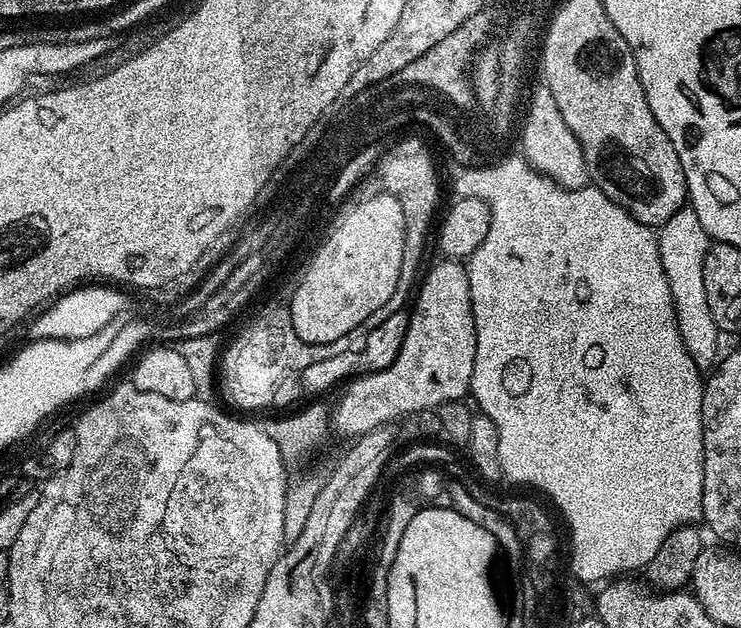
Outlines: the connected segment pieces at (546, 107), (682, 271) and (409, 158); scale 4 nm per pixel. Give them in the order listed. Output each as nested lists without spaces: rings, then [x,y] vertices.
[[[546,86],[531,93],[526,104],[526,115],[523,117],[523,131],[518,141],[524,149],[522,155],[542,176],[548,176],[564,188],[582,188],[589,183],[590,177],[584,148],[580,140],[566,126],[566,118],[558,110],[558,102],[554,102],[554,94]]]
[[[685,206],[658,228],[660,241],[660,257],[662,268],[666,270],[666,282],[670,282],[672,304],[676,308],[678,326],[682,334],[682,342],[686,350],[696,360],[701,370],[711,370],[721,359],[720,327],[714,322],[714,314],[710,314],[710,302],[706,302],[706,254],[710,247],[710,238],[706,230],[702,230],[702,222],[698,222],[698,214],[694,214],[691,206]]]
[[[405,138],[400,140],[387,153],[381,155],[372,175],[361,179],[355,185],[354,192],[360,200],[369,200],[372,196],[387,194],[398,198],[404,215],[404,231],[408,234],[408,252],[402,250],[402,267],[404,267],[404,284],[396,287],[400,296],[404,295],[404,288],[408,287],[408,276],[413,276],[412,268],[418,272],[422,268],[424,243],[428,240],[428,231],[433,231],[432,215],[436,212],[436,203],[440,200],[440,180],[436,177],[436,164],[428,153],[428,148],[420,138]]]

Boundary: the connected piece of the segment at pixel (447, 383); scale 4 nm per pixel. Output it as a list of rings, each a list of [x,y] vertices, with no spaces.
[[[444,258],[439,262],[441,264],[434,265],[428,273],[427,271],[423,273],[415,289],[406,338],[402,342],[402,350],[398,350],[398,358],[394,358],[394,362],[382,370],[368,372],[363,374],[364,376],[357,375],[351,381],[353,384],[341,394],[336,409],[334,407],[331,409],[330,424],[335,435],[337,432],[340,436],[355,438],[375,428],[395,425],[395,420],[403,421],[415,412],[427,408],[437,409],[446,402],[464,400],[469,395],[476,361],[476,323],[470,298],[468,270],[456,258]]]

